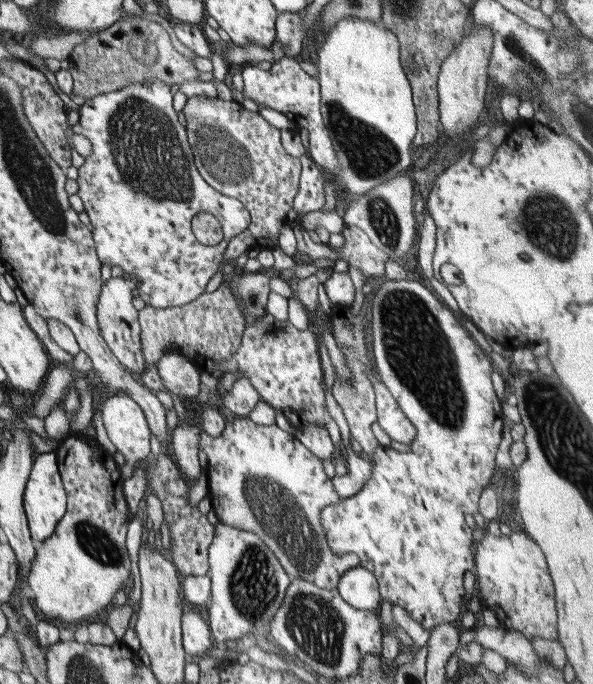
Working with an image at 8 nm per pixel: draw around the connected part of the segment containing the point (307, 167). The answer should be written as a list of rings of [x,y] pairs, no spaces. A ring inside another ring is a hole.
[[[308,154],[298,157],[300,165],[302,165],[302,172],[300,172],[298,195],[296,195],[296,199],[294,199],[292,208],[298,210],[300,217],[306,213],[320,210],[325,206],[322,169],[307,155]]]

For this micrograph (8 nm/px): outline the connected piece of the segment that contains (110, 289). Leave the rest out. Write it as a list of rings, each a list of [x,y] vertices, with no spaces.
[[[126,276],[111,277],[102,283],[101,293],[97,302],[97,321],[102,335],[114,356],[131,372],[145,372],[148,364],[143,357],[141,345],[141,326],[139,310],[134,307],[132,299],[137,283]]]

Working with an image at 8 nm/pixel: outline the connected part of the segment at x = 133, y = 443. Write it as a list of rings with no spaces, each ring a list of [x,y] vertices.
[[[124,394],[106,398],[102,409],[102,418],[107,435],[117,448],[117,455],[126,459],[126,462],[120,462],[119,469],[125,480],[129,479],[133,475],[137,462],[143,462],[147,456],[151,455],[151,430],[147,418],[140,405]]]

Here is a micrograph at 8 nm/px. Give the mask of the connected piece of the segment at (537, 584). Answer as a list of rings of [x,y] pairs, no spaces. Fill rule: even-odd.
[[[487,530],[473,548],[478,576],[476,595],[482,598],[484,607],[496,612],[500,625],[520,632],[528,641],[532,637],[558,640],[555,588],[541,548],[522,531],[514,531],[511,537],[494,537]]]

